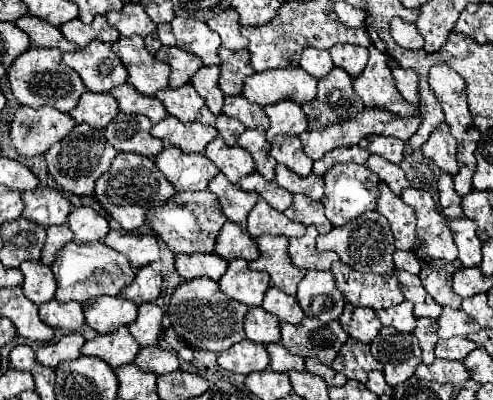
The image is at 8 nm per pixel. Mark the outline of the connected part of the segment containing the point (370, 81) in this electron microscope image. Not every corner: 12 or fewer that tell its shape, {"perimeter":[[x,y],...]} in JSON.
{"perimeter":[[374,45],[354,79],[366,107],[386,107],[398,117],[416,115],[392,79],[386,55]]}

